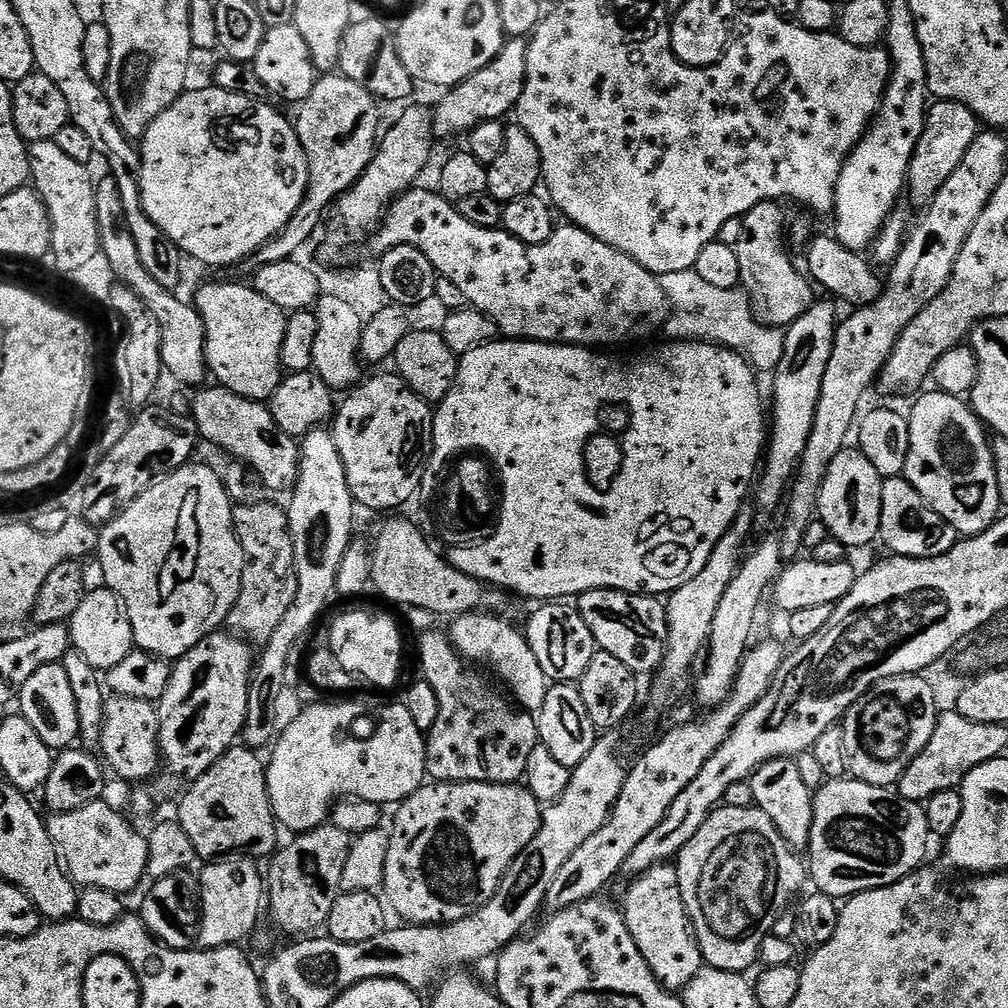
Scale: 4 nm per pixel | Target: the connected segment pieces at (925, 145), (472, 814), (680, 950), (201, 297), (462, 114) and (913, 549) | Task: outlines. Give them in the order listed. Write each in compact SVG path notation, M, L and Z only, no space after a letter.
M936 100L929 107L922 138L908 167L906 196L907 199L912 199L914 207L925 210L934 202L934 196L938 194L938 190L942 190L946 178L950 178L950 174L958 170L958 162L966 158L966 150L970 150L970 142L974 142L981 128L981 121L962 102Z
M428 782L395 812L382 885L387 907L409 925L439 926L474 914L494 898L506 870L538 834L542 805L519 783Z
M671 863L659 864L635 877L629 884L632 885L624 896L622 911L638 950L642 950L642 958L646 958L650 970L665 988L683 990L694 974L700 972L704 955L700 953L692 920L682 902L682 890L675 867Z
M205 283L201 287L197 287L194 293L194 307L200 313L200 317L204 319L204 334L206 337L206 351L208 353L208 366L213 377L217 376L219 383L227 388L230 392L236 392L240 396L246 397L247 400L267 401L276 388L280 385L282 379L282 365L280 355L282 354L282 338L286 334L286 314L278 306L274 306L274 302L270 302L270 298L262 298L262 294L256 292L255 287L244 284L210 284Z
M512 38L504 45L504 49L478 74L466 78L455 88L443 93L444 101L434 108L434 132L437 137L448 136L451 132L463 133L465 130L477 128L491 120L503 121L504 115L511 113L522 98L522 90L526 82L526 58L528 57L528 40Z
M903 476L884 480L882 486L882 514L880 515L879 543L889 548L892 556L909 556L915 560L938 558L958 543L958 533L914 490Z

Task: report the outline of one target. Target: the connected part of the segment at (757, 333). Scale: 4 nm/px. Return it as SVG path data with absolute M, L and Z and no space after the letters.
M691 268L678 270L674 274L662 274L658 279L668 299L670 315L666 325L666 332L672 335L669 337L673 341L699 340L705 344L718 344L720 347L728 348L732 352L739 352L757 373L775 373L777 366L782 362L785 333L779 327L767 326L755 315L747 291L745 293L740 292L739 287L718 290L718 286L710 286L710 282L704 281Z

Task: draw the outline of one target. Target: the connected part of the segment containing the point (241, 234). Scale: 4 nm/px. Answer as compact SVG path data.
M209 86L200 88L197 92L185 91L184 95L177 98L152 125L146 130L146 134L139 141L138 149L141 158L141 206L168 237L173 240L185 257L193 256L207 264L209 269L224 268L227 264L236 264L239 260L255 257L256 251L273 240L275 236L291 222L294 214L299 210L300 203L304 201L304 195L308 193L308 159L304 157L304 147L296 133L293 121L287 120L276 108L271 108L260 98L243 96L242 94L230 94L226 90Z

